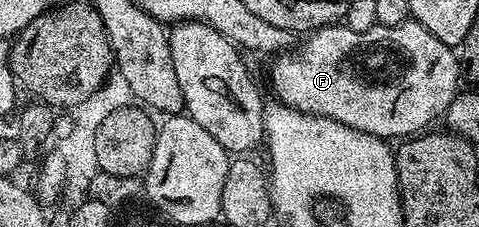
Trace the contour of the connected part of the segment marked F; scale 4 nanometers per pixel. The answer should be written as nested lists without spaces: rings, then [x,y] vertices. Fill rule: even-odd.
[[[411,18],[406,22],[402,22],[402,26],[390,26],[389,28],[377,26],[365,32],[350,30],[346,26],[329,26],[319,28],[316,32],[305,35],[301,40],[304,41],[301,42],[300,48],[294,49],[295,47],[293,47],[291,50],[285,50],[273,59],[276,61],[272,64],[272,84],[276,87],[277,94],[280,95],[277,97],[283,103],[291,104],[292,107],[298,108],[302,112],[312,112],[315,116],[325,116],[331,120],[337,120],[354,130],[362,130],[366,134],[380,136],[386,141],[391,141],[393,139],[392,136],[411,138],[423,133],[429,126],[435,125],[432,123],[436,119],[439,121],[443,117],[445,110],[450,106],[450,102],[455,98],[462,84],[460,61],[453,45],[438,42],[438,38],[434,38],[434,34],[430,34],[430,30],[426,30],[426,26],[417,24]]]

